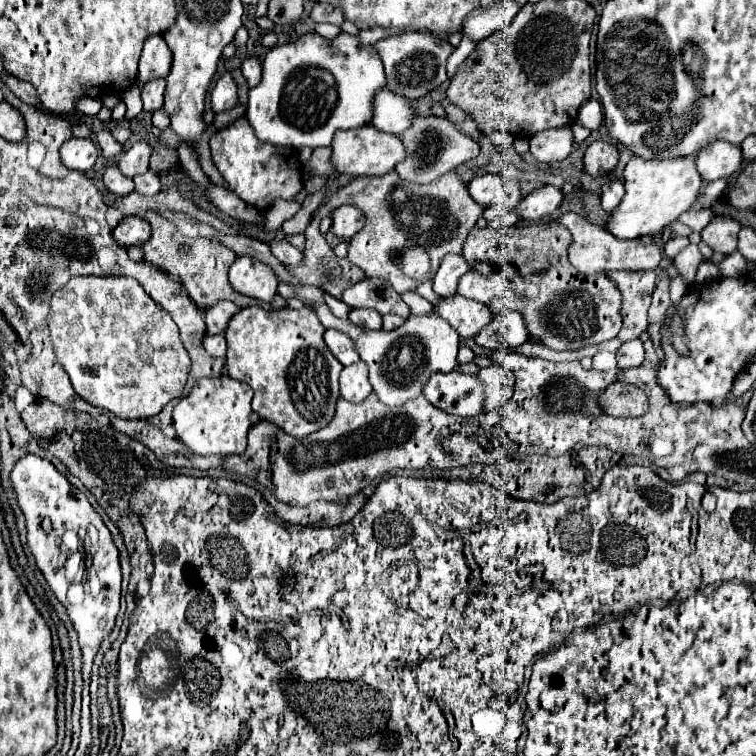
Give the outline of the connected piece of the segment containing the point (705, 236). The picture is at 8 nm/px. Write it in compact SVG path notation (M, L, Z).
M713 215L711 223L701 231L701 239L713 249L713 253L721 253L723 257L729 257L737 251L737 233L741 231L739 223L723 217Z

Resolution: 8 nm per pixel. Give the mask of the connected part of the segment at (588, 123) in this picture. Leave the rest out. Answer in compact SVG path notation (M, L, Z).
M589 99L581 105L581 109L577 113L577 123L581 123L583 127L587 127L591 131L595 131L603 123L603 109L597 99Z

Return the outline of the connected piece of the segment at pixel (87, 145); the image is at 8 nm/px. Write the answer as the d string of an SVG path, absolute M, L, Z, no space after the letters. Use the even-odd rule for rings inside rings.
M69 139L65 145L61 145L61 161L67 169L73 171L89 171L95 165L99 151L93 145L91 139Z

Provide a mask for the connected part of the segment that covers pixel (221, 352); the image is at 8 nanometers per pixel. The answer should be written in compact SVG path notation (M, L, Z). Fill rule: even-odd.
M205 335L203 347L211 357L225 357L225 337L223 335Z

